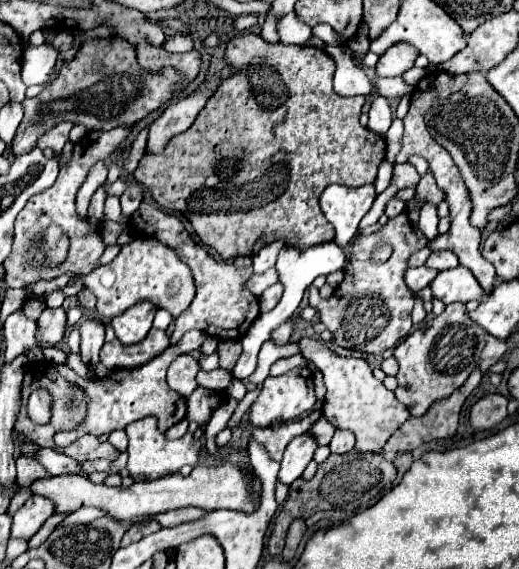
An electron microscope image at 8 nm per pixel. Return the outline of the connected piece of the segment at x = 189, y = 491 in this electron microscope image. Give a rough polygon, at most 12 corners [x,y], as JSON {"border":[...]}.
{"border":[[199,465],[131,487],[81,475],[39,479],[55,511],[117,519],[189,505],[251,513],[247,473]]}

